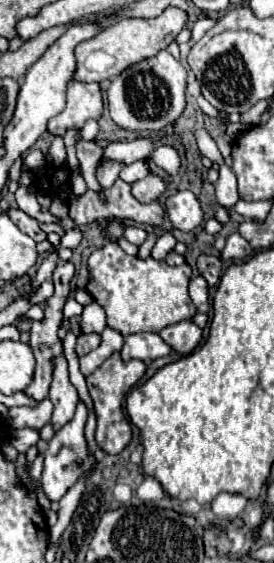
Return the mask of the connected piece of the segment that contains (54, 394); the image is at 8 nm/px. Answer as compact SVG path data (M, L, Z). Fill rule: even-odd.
M65 354L57 356L57 360L53 360L53 382L49 388L49 400L55 404L51 424L55 426L55 430L59 430L61 426L65 426L73 418L75 406L79 402L77 390L69 382Z

